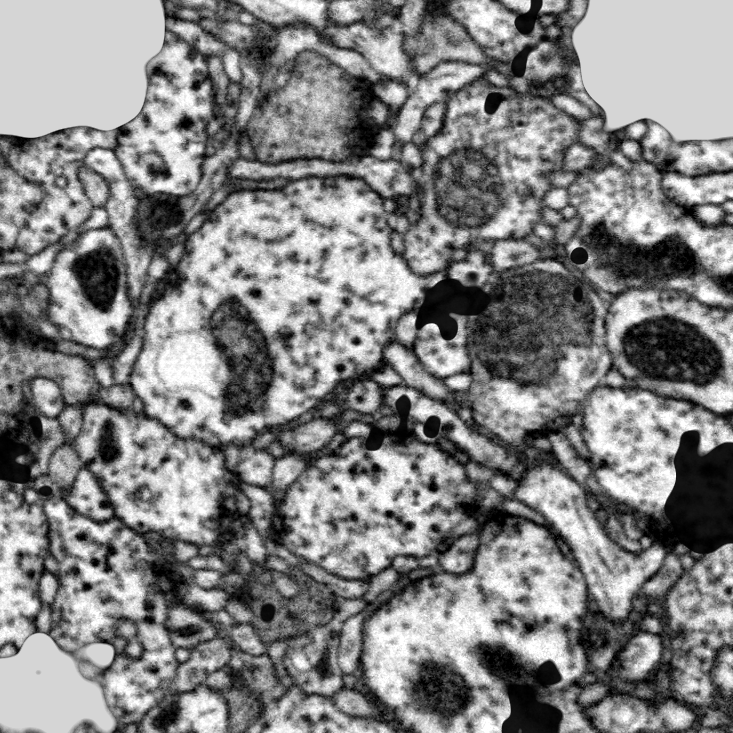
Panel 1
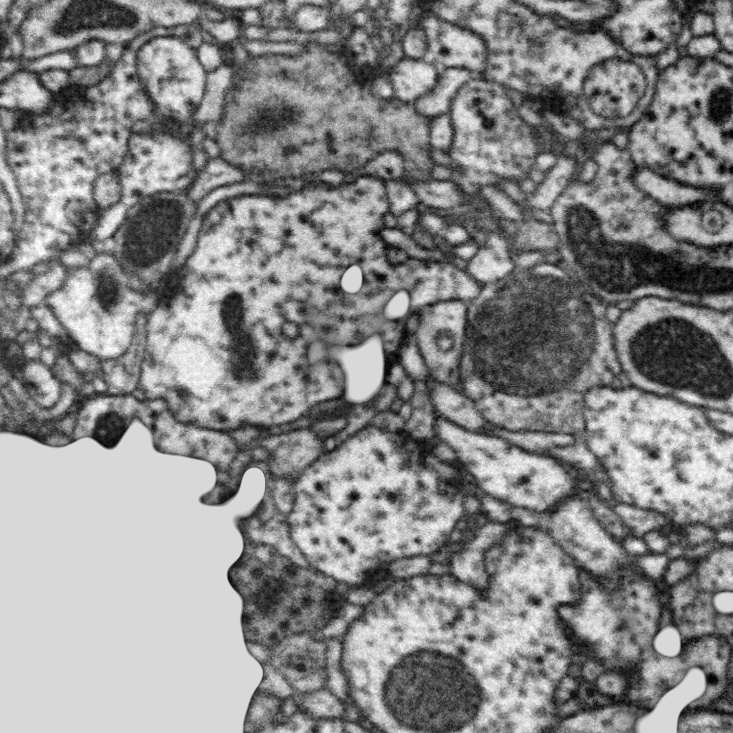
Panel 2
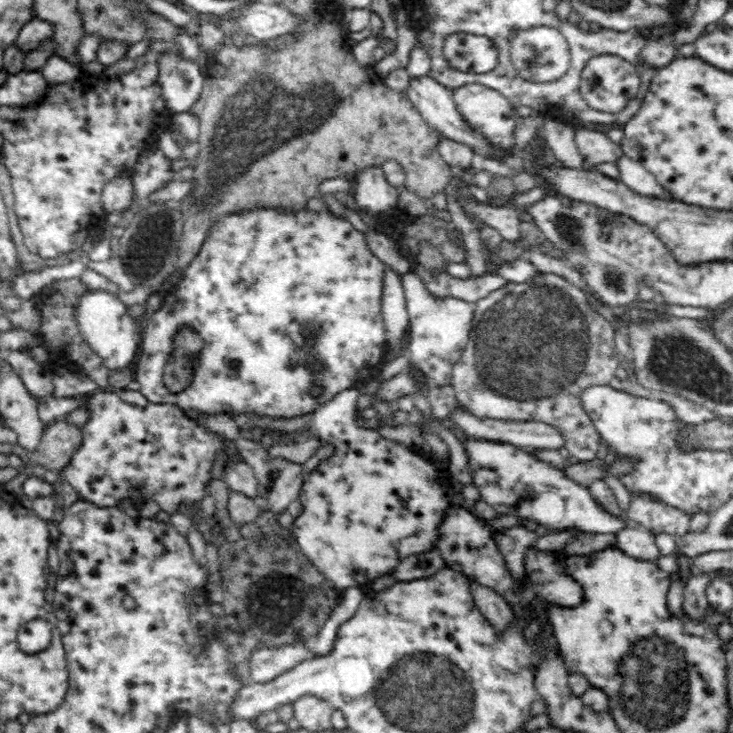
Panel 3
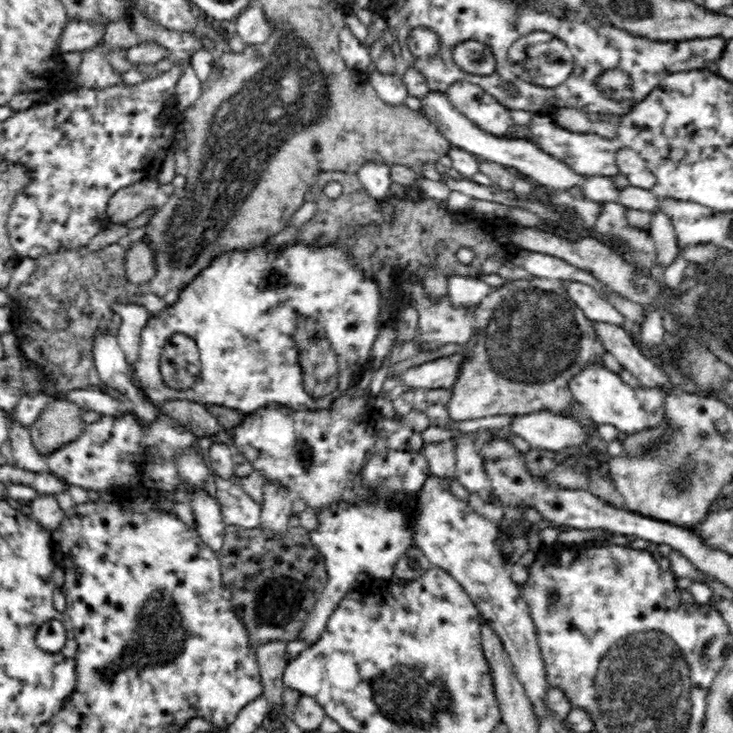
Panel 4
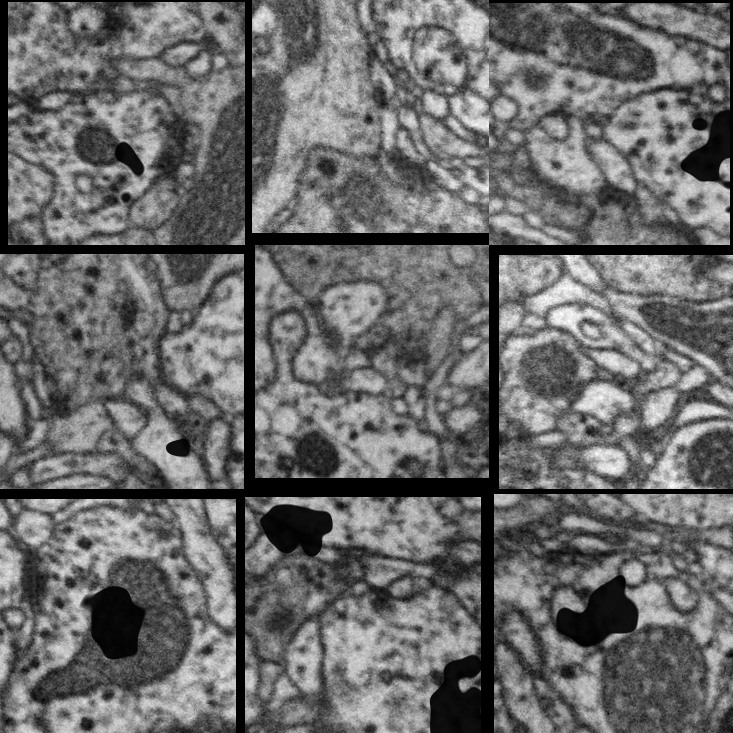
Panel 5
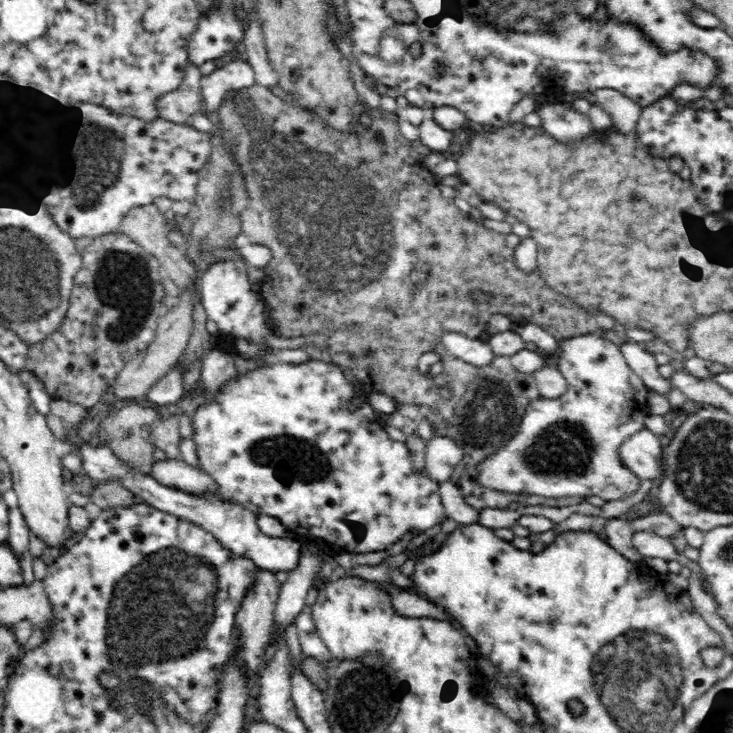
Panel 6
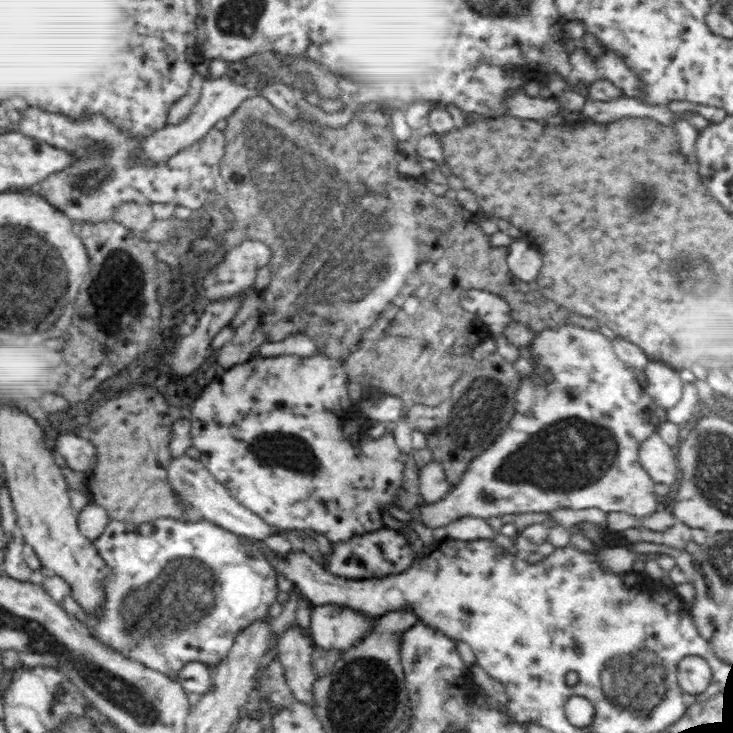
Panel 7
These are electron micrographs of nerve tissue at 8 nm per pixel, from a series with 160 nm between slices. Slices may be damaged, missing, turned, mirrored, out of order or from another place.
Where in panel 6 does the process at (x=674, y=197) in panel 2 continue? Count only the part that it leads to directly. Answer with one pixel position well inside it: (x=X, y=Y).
(x=569, y=126)

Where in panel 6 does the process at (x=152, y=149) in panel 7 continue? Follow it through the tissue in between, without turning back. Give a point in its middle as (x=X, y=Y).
(x=240, y=75)

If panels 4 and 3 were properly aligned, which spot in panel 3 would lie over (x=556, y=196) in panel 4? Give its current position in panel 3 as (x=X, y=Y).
(x=555, y=206)

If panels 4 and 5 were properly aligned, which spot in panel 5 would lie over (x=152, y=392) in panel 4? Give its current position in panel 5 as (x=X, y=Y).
(x=161, y=402)

